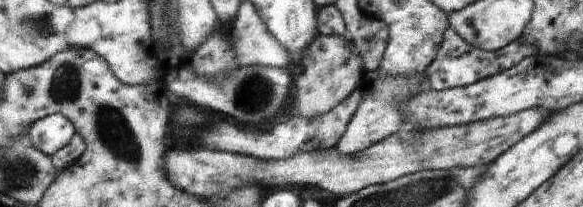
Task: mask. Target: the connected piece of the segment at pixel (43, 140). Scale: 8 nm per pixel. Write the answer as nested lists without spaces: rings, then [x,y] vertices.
[[[59,114],[37,120],[31,124],[29,131],[31,144],[49,156],[63,148],[76,132],[73,122],[69,122],[65,116]]]

